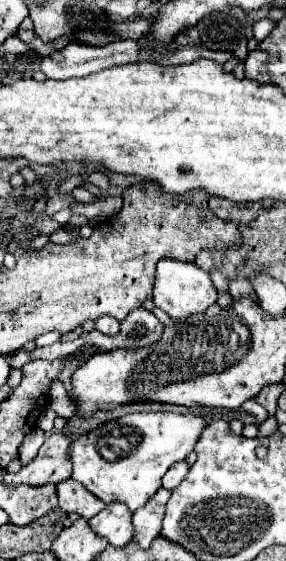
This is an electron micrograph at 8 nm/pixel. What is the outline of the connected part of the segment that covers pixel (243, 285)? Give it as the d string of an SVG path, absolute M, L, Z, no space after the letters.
M232 279L232 281L230 281L230 295L232 295L234 299L244 299L244 297L250 295L252 301L258 301L252 283L246 281L246 279Z

